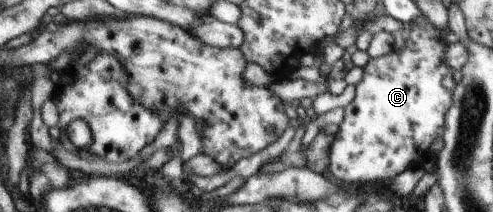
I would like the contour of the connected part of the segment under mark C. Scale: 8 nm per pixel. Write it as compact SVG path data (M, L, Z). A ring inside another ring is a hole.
M427 16L417 17L406 35L406 46L400 52L391 52L381 58L370 59L364 66L364 77L356 86L354 99L344 108L344 121L335 134L331 148L329 172L339 178L342 185L356 187L373 184L382 187L385 180L393 180L410 167L425 162L430 156L431 146L445 134L447 110L453 106L453 92L457 82L453 68L445 62L447 42L441 28L433 28Z

